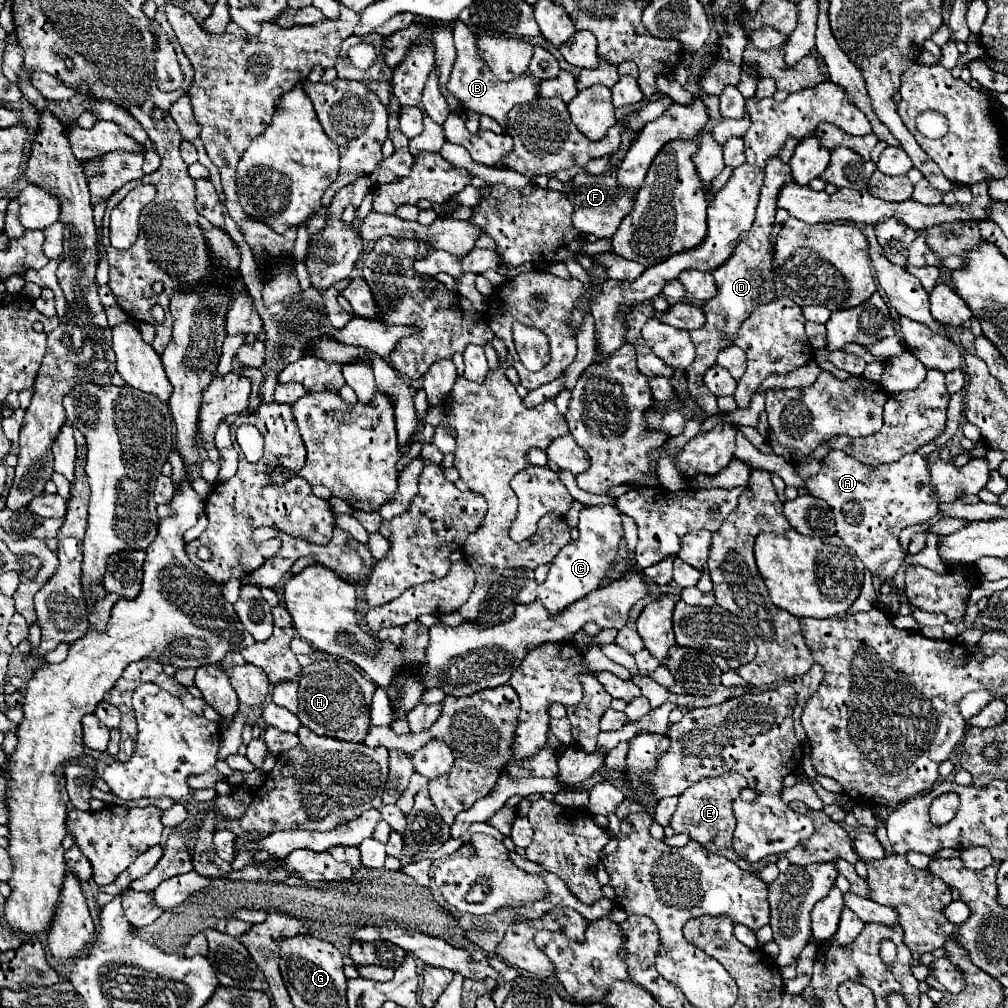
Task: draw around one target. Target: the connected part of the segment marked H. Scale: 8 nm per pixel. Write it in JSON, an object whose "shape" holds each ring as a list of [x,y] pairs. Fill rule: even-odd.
{"shape":[[[341,658],[317,660],[301,668],[299,674],[299,720],[319,736],[361,742],[371,728],[369,704],[375,690],[377,686],[353,662]]]}

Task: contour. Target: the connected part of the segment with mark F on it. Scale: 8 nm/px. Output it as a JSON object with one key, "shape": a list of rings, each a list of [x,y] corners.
{"shape":[[[577,174],[573,184],[559,186],[561,192],[567,194],[569,202],[573,204],[573,226],[583,232],[583,234],[595,234],[597,238],[611,238],[613,232],[617,230],[619,222],[627,216],[627,212],[633,206],[633,196],[629,200],[621,200],[621,192],[617,192],[617,182],[613,176],[587,176],[587,174]]]}

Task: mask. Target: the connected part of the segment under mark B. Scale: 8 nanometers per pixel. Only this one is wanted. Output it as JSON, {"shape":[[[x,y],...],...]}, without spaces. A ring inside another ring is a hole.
{"shape":[[[456,20],[453,29],[453,40],[456,49],[456,60],[451,70],[451,76],[447,80],[447,90],[459,100],[461,110],[465,112],[477,112],[477,114],[487,114],[493,120],[499,122],[499,126],[507,132],[509,124],[507,124],[507,114],[513,106],[517,104],[525,104],[525,102],[533,102],[539,98],[539,90],[537,90],[537,80],[531,74],[521,74],[515,80],[503,82],[499,80],[489,66],[485,64],[485,60],[481,60],[479,48],[477,48],[477,36],[475,32],[463,24],[463,22]]]}

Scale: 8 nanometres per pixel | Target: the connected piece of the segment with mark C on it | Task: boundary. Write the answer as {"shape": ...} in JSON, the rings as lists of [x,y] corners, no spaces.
{"shape":[[[605,504],[605,506],[583,506],[579,514],[579,538],[569,542],[557,558],[551,562],[551,570],[543,584],[537,586],[537,598],[551,614],[561,614],[569,604],[581,600],[589,592],[593,592],[597,586],[603,584],[605,574],[615,560],[617,546],[623,538],[621,528],[621,512],[617,506]]]}

